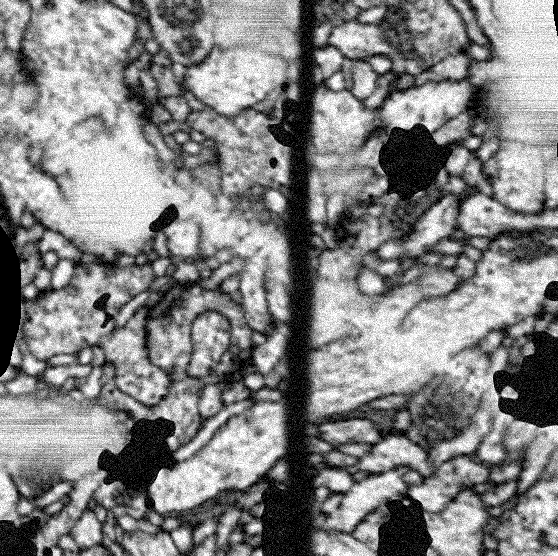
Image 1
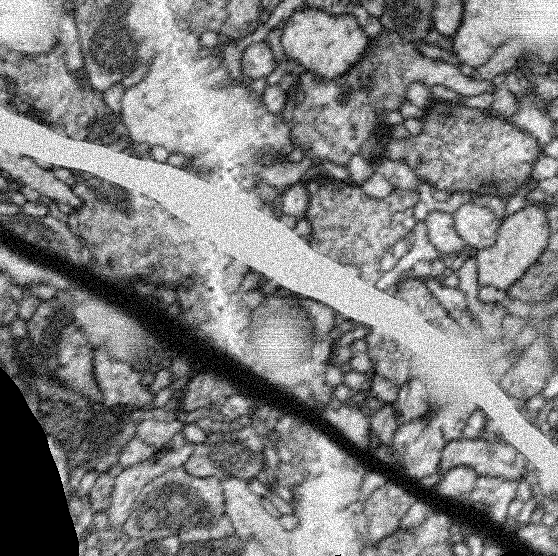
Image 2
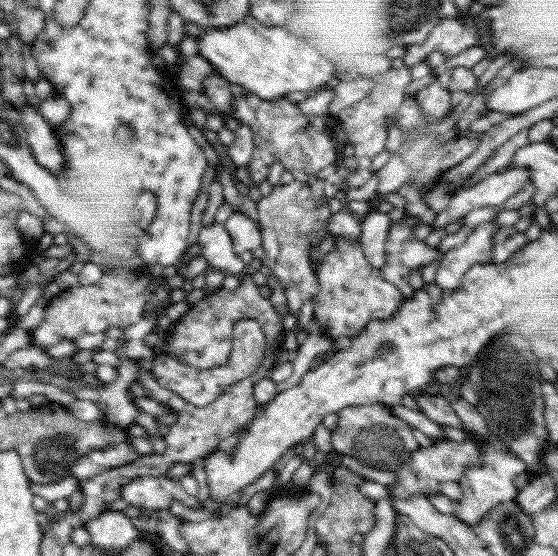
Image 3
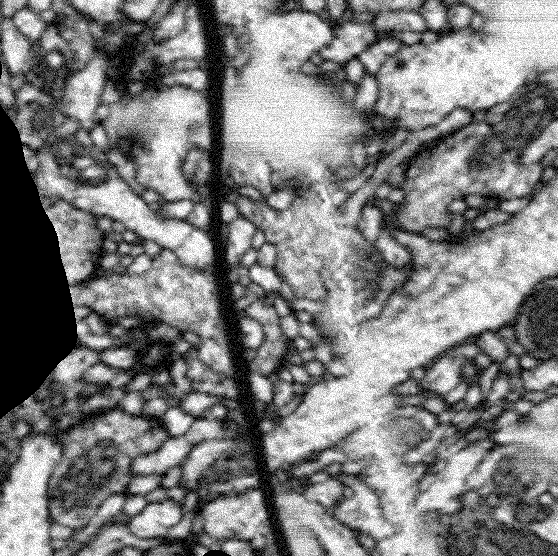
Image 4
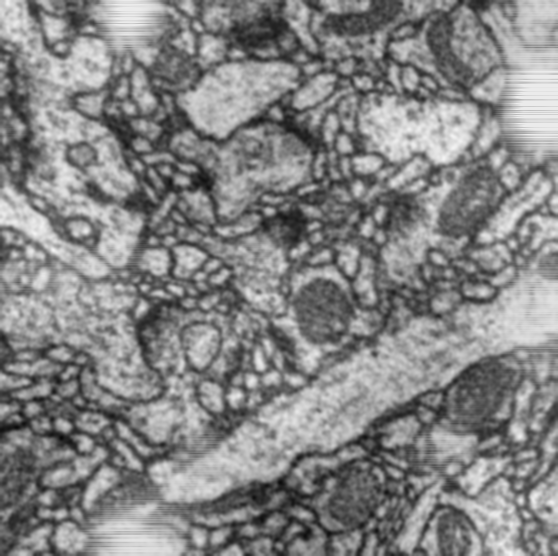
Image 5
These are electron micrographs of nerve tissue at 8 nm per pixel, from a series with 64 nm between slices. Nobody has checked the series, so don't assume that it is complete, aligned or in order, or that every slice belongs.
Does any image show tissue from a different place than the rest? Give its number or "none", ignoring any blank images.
none

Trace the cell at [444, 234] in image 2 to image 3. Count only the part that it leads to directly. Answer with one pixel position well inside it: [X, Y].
[242, 234]

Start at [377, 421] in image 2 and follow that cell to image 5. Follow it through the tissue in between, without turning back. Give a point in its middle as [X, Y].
[236, 397]

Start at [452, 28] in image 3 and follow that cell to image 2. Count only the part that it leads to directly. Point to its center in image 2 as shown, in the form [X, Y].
[121, 29]

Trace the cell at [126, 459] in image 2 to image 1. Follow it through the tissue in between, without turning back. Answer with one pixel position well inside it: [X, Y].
[460, 474]

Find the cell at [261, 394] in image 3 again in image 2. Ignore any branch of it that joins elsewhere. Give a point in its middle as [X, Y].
[414, 398]

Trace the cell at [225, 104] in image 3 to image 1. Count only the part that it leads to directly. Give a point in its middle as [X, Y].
[178, 107]

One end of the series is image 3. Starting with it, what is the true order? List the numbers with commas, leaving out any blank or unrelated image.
3, 1, 5, 4, 2

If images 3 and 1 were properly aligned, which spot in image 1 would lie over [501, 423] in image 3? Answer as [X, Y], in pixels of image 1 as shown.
[423, 435]

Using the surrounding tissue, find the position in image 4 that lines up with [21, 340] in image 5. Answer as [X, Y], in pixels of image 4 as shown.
[123, 318]

